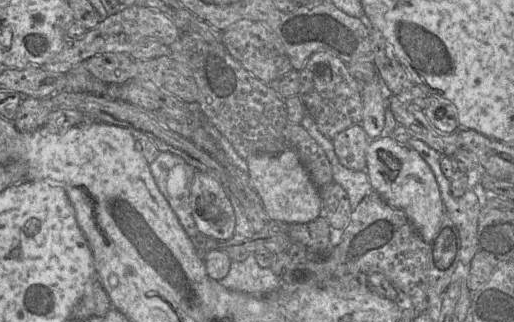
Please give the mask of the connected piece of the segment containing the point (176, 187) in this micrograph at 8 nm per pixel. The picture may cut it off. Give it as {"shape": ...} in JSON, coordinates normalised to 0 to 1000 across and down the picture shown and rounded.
{"shape":[[[311,472],[300,503],[290,509],[292,534],[331,643],[342,665],[350,696],[370,739],[387,727],[370,646],[372,575],[383,528],[368,512],[356,491],[329,475]]]}

